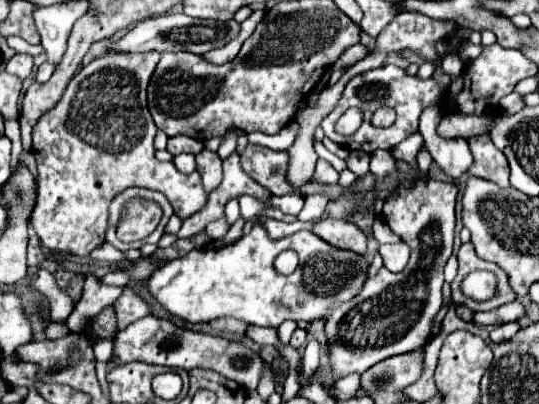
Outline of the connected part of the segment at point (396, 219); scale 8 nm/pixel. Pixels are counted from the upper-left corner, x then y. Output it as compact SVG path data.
M416 178L412 188L406 188L398 184L394 188L398 194L392 192L384 198L382 208L382 220L410 246L410 262L400 274L392 274L390 270L380 270L372 280L366 280L362 292L356 296L356 300L348 300L346 304L340 304L340 308L334 308L334 312L326 320L326 336L328 336L328 348L330 348L330 362L336 370L336 378L342 378L350 372L366 372L370 366L396 356L410 352L422 344L426 344L430 326L434 322L434 316L438 314L442 306L442 284L444 284L444 264L452 254L452 242L454 242L454 226L456 226L456 198L458 198L458 182L440 182L434 178Z

